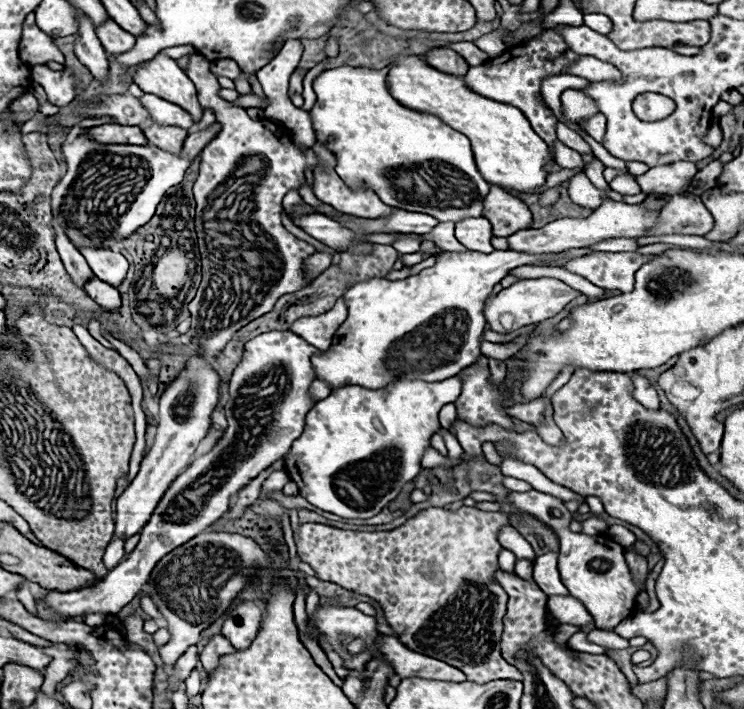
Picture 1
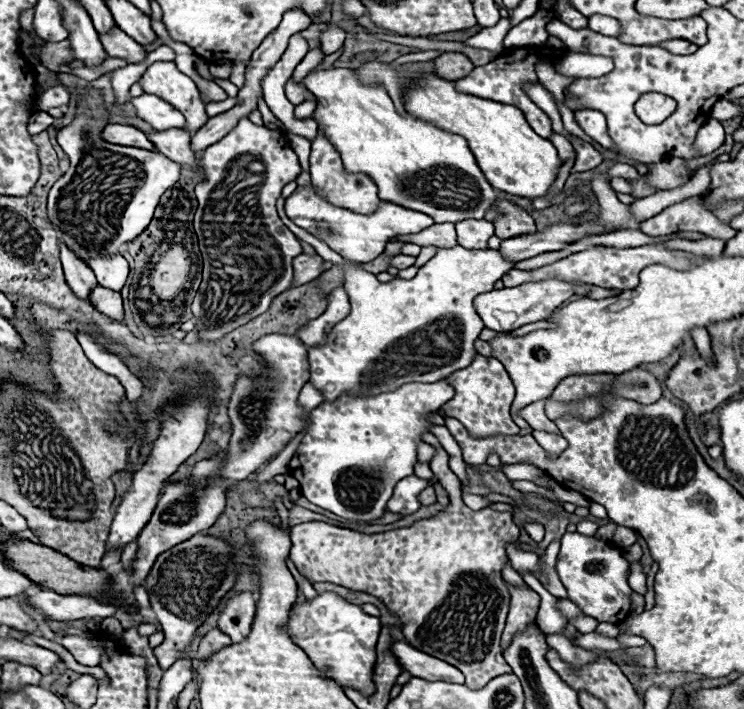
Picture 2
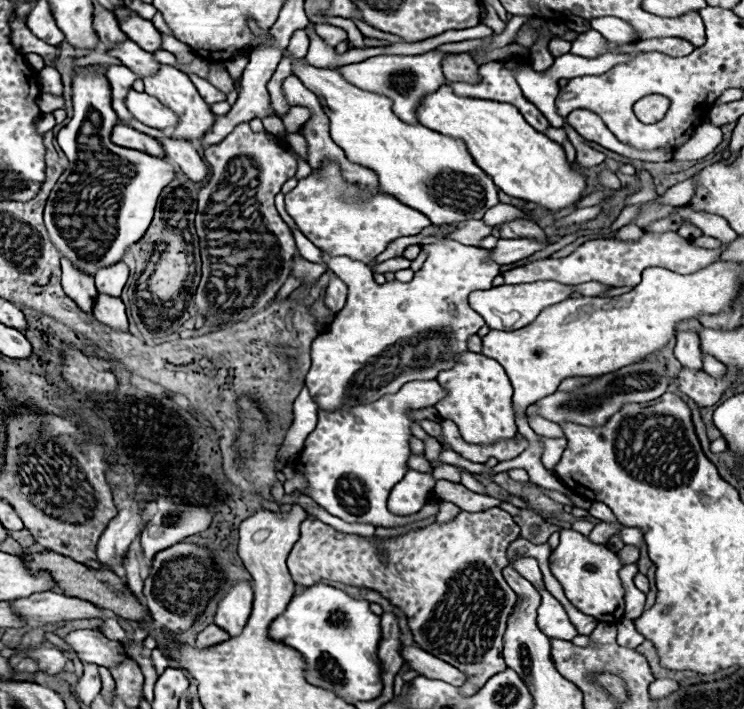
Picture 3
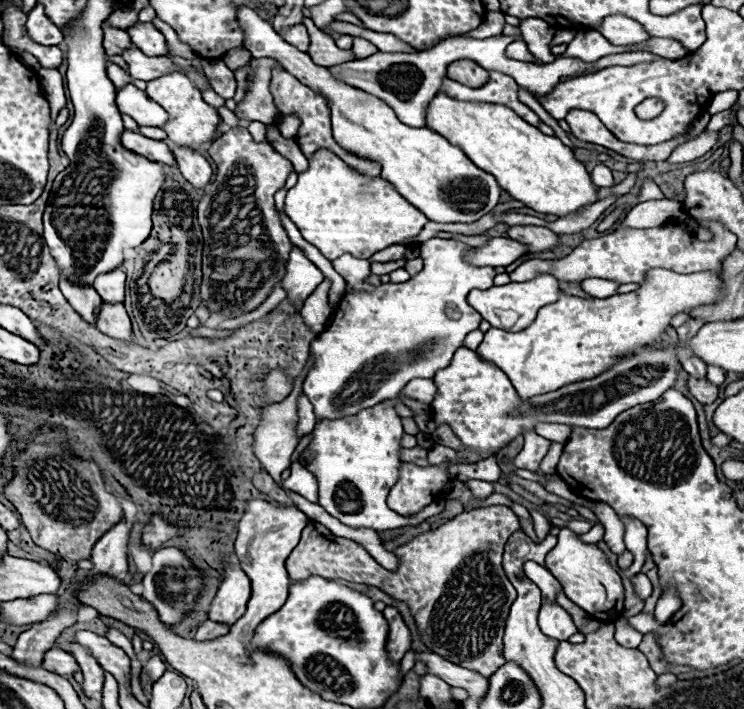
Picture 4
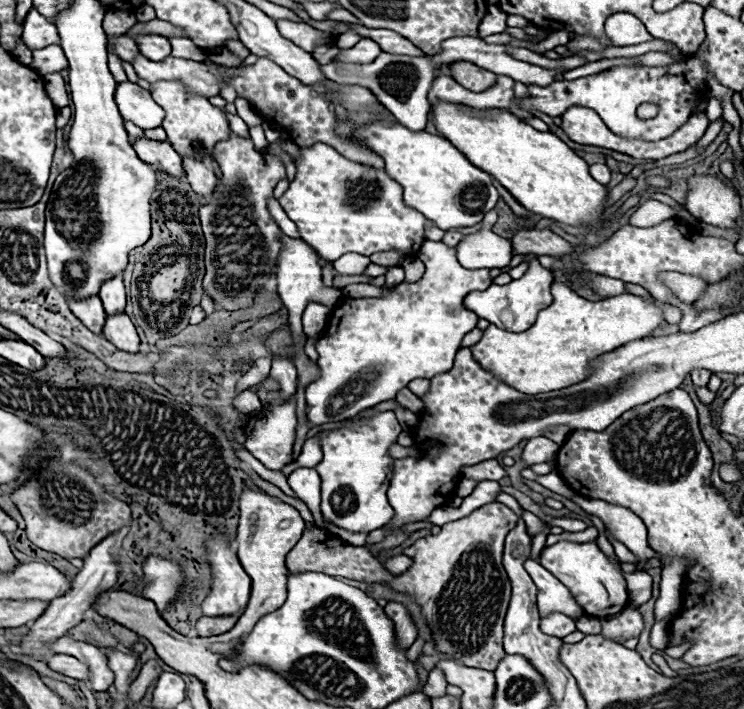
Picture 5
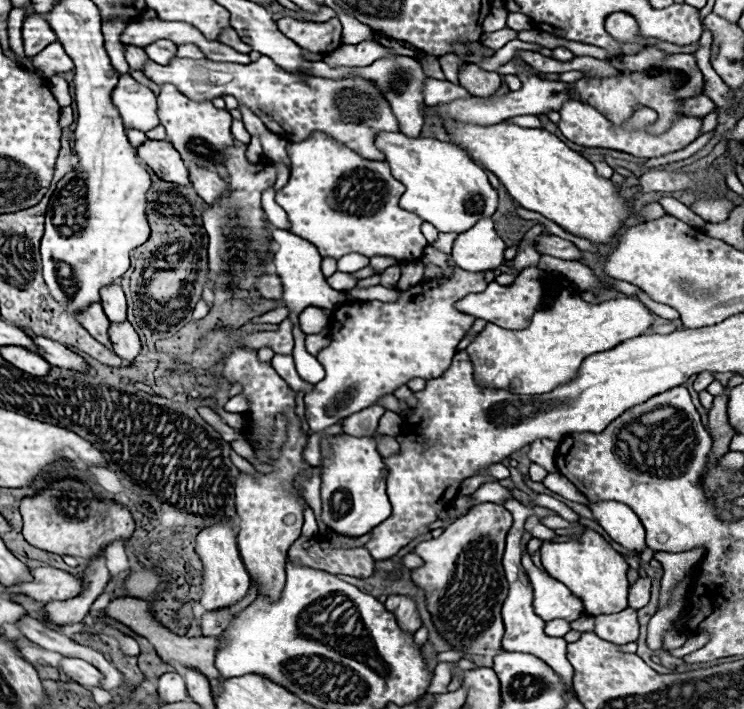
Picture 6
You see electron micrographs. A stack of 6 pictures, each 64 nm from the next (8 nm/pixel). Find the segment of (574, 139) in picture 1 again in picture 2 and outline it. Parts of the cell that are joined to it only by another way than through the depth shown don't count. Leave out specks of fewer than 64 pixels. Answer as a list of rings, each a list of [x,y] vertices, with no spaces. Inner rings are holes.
[[[536,82],[536,84],[530,84],[530,86],[526,86],[526,92],[528,92],[528,96],[532,98],[532,102],[536,102],[536,106],[540,106],[548,116],[550,116],[550,120],[552,120],[552,128],[554,128],[554,132],[556,134],[560,134],[560,136],[566,136],[568,140],[572,140],[572,134],[570,132],[566,132],[564,130],[564,126],[562,126],[562,120],[560,120],[560,114],[558,114],[558,110],[556,110],[556,106],[554,106],[554,98]]]

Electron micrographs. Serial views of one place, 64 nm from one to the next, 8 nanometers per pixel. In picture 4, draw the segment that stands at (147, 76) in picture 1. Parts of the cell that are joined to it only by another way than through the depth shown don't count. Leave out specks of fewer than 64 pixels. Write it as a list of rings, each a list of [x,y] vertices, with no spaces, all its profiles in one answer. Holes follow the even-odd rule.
[[[172,72],[172,74],[164,74],[160,78],[148,80],[146,94],[152,100],[156,100],[170,114],[170,120],[166,122],[164,130],[172,144],[188,146],[196,152],[202,152],[208,146],[208,142],[212,142],[212,138],[216,136],[216,128],[222,122],[218,112],[202,100],[200,90],[182,72]]]

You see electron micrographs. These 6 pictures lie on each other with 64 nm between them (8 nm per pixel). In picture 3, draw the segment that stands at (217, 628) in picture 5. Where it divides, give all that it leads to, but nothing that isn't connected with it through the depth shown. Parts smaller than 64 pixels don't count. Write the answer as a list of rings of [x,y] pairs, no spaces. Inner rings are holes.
[[[210,624],[206,630],[202,630],[202,632],[198,634],[196,646],[200,646],[200,648],[204,648],[204,646],[214,646],[216,642],[226,642],[228,638],[230,638],[230,636],[228,636],[226,630],[218,628],[216,624]]]

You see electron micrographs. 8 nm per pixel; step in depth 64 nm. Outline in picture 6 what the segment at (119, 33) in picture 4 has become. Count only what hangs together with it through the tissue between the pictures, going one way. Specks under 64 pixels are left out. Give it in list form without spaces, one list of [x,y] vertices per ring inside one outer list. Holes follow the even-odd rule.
[[[124,46],[124,56],[126,56],[130,68],[134,68],[134,70],[140,70],[144,66],[144,62],[148,60],[146,52],[140,50],[138,46]]]

